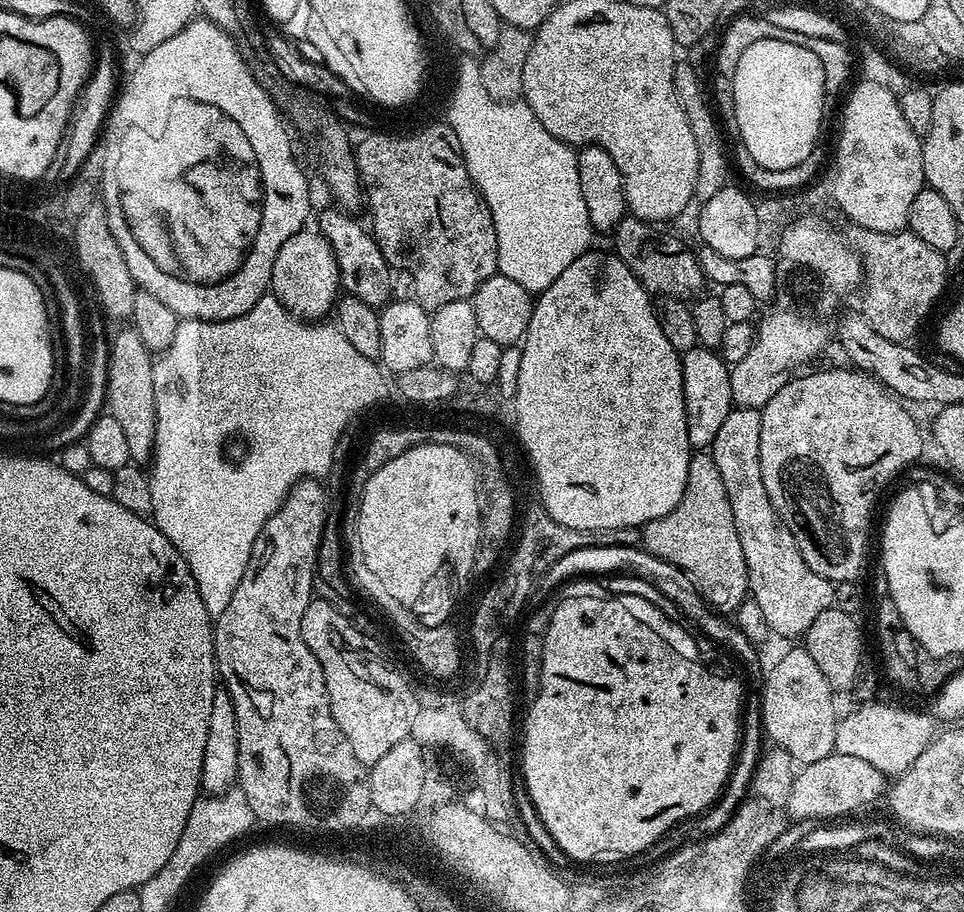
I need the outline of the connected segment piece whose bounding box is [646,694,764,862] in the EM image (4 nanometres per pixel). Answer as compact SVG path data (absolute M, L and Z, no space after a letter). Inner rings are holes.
M754 694L749 700L747 697L742 704L742 735L738 741L736 759L732 765L732 771L728 774L728 783L725 784L724 791L720 793L715 803L703 814L686 819L681 824L675 824L666 835L655 841L646 853L649 861L662 860L666 856L671 856L677 848L681 848L684 844L698 844L701 840L706 840L708 837L718 834L730 822L736 808L744 800L744 795L753 787L752 776L755 774L757 761L760 760L762 755L760 738L762 740L763 727L761 697Z

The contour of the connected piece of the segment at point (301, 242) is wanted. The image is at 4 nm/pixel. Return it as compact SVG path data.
M302 230L282 242L282 250L278 250L278 258L274 258L270 292L301 320L316 322L333 311L341 291L340 271L330 242L326 242L319 230L308 231Z

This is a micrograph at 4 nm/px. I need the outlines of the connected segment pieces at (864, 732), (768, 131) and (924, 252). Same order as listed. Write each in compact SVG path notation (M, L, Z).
M864 704L837 723L835 751L865 759L879 772L899 774L906 771L916 761L918 754L928 747L934 736L932 724L934 720L931 715L923 716L908 708L895 708L892 704Z
M777 40L754 42L754 46L742 50L742 58L738 58L738 66L734 70L732 77L730 77L730 84L732 84L732 112L736 115L736 128L740 131L739 143L746 146L751 157L759 166L764 167L766 170L789 170L790 167L797 166L800 162L805 161L810 152L818 147L819 140L816 139L820 136L820 123L823 122L824 111L826 111L824 75L822 74L822 62L818 62L818 58L815 54L810 54L810 50L806 50L806 46L798 46L794 42L778 42Z
M859 229L852 238L853 247L861 258L862 269L862 305L860 311L870 326L882 338L890 338L899 344L911 341L911 336L920 328L920 323L932 312L936 299L944 292L948 284L948 264L945 253L934 250L934 246L926 246L922 238L913 232L866 231Z

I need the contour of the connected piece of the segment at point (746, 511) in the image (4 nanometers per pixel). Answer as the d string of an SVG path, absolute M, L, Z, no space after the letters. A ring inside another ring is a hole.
M733 407L732 412L726 414L726 422L722 422L718 438L714 438L710 451L718 466L718 474L722 474L722 482L730 498L730 510L734 510L734 527L738 530L738 542L742 542L742 558L746 558L750 599L758 602L759 608L762 609L762 618L766 618L768 631L776 631L789 638L800 638L810 630L814 618L818 618L822 610L833 607L836 584L822 578L822 574L814 574L814 570L806 566L806 558L802 558L802 550L798 550L794 534L790 534L790 530L774 510L766 494L766 486L762 486L762 462L758 458L760 439L762 439L760 409Z

